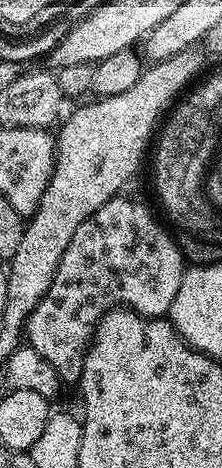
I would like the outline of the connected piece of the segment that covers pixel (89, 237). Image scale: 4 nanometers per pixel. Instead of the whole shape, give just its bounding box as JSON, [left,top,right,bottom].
[25,194,185,385]

